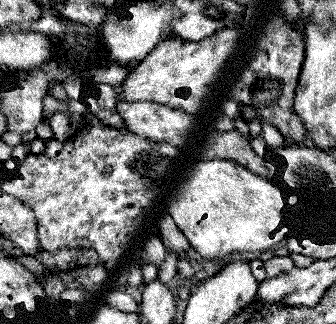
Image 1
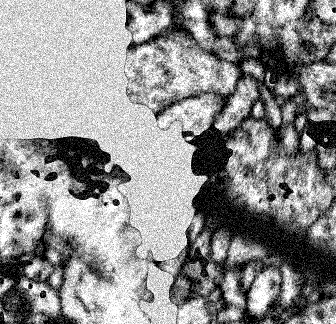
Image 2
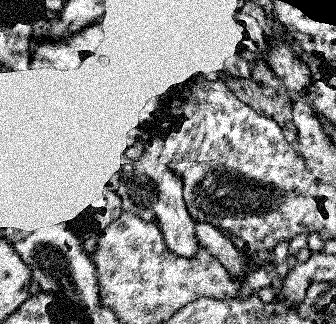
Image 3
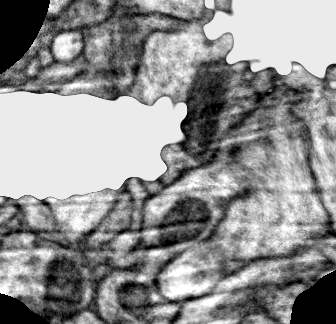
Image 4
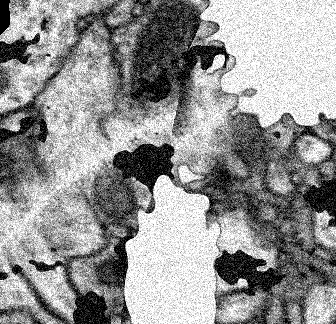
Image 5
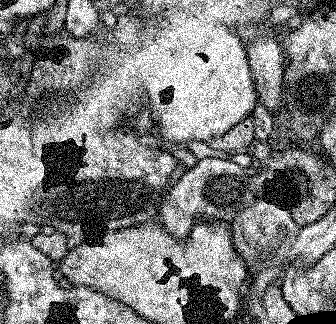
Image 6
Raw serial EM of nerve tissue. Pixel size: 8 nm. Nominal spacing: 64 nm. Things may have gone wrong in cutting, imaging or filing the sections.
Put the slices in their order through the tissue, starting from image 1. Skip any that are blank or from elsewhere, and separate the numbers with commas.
1, 2, 3, 4, 5, 6

